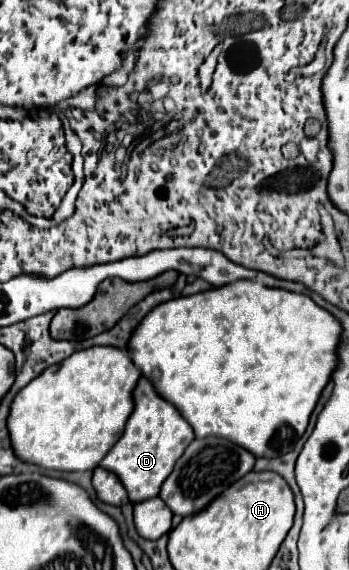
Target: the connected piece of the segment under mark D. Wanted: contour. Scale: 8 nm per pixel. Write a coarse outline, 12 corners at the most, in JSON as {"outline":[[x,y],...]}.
{"outline":[[146,378],[100,462],[132,504],[158,496],[194,440]]}

